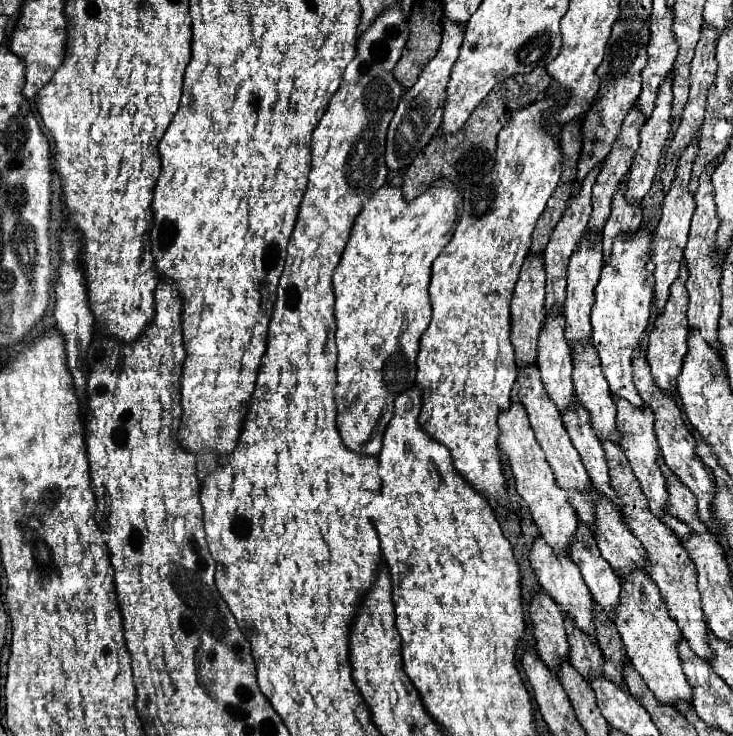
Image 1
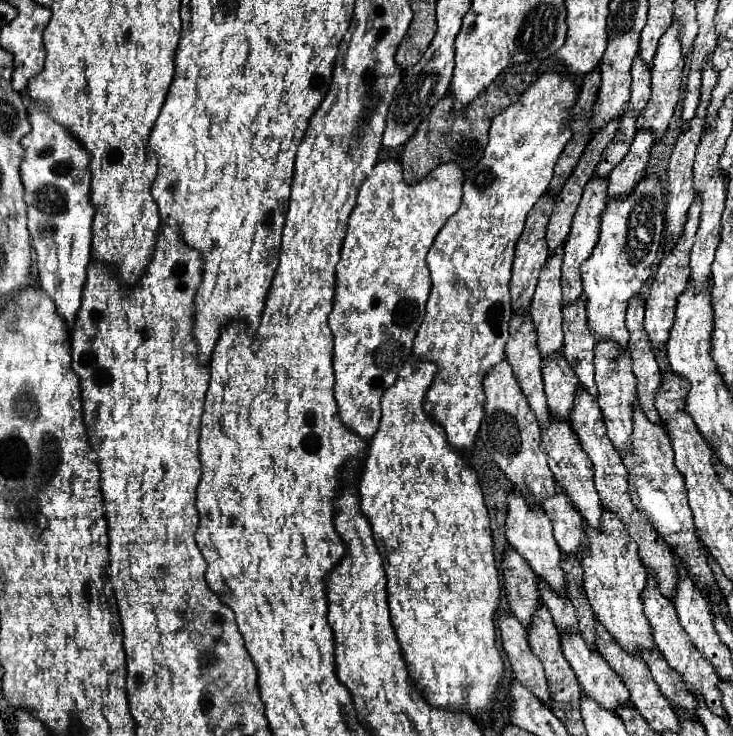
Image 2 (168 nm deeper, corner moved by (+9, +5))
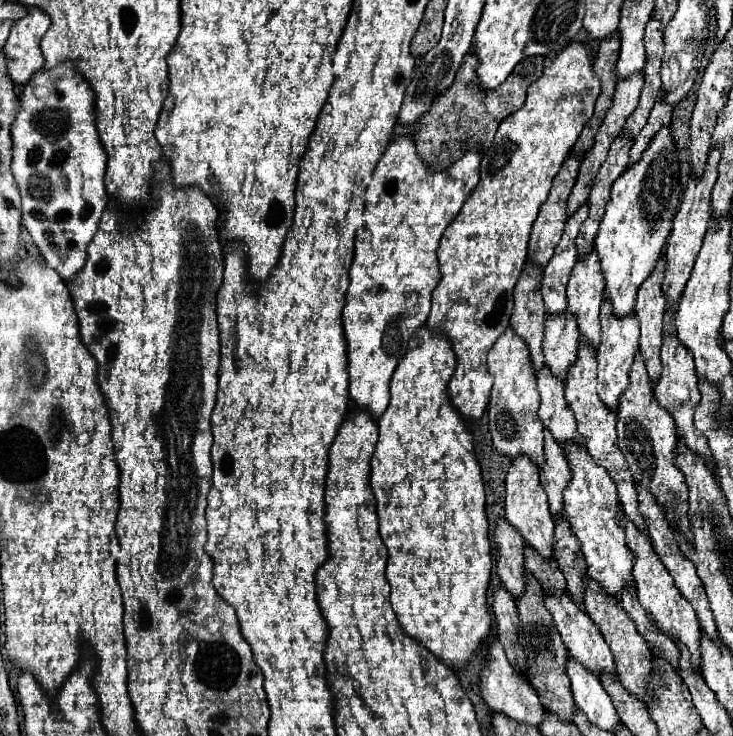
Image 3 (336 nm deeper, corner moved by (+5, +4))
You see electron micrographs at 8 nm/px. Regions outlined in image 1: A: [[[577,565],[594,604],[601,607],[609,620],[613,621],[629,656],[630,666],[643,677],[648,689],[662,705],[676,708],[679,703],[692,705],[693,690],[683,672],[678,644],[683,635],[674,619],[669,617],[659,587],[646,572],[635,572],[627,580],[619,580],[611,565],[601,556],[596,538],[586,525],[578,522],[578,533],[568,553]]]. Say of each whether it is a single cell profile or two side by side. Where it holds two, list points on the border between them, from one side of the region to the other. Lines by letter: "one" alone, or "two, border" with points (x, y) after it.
A: two, border (621, 581), (619, 603), (614, 621)

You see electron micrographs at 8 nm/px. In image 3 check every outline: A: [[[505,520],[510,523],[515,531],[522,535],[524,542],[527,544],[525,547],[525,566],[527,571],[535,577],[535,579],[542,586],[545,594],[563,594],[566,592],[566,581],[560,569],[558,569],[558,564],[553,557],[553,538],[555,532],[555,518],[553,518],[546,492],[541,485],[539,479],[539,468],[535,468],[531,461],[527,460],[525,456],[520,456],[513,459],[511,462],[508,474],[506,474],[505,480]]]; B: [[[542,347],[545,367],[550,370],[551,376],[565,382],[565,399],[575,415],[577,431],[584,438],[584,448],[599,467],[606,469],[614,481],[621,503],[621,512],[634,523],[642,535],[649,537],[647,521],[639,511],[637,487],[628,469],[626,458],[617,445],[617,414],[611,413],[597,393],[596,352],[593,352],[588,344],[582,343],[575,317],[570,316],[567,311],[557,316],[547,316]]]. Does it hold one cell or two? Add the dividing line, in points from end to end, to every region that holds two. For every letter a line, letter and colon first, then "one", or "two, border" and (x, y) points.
A: two, border (527, 546), (546, 560), (553, 560)
B: two, border (582, 343), (578, 346), (576, 359), (569, 367), (564, 379), (565, 381)

